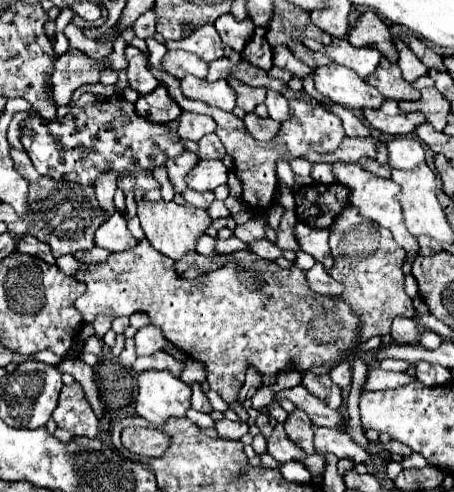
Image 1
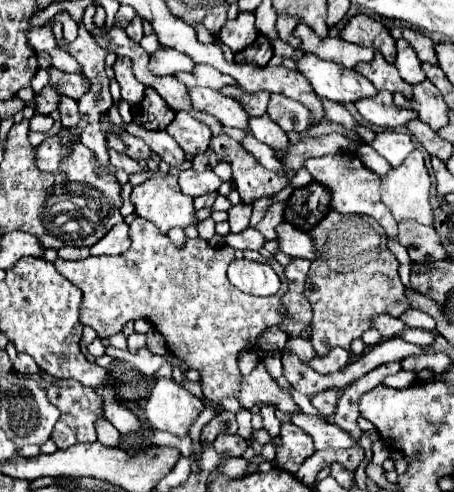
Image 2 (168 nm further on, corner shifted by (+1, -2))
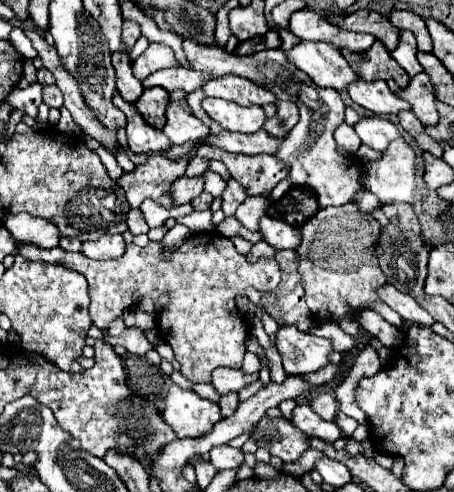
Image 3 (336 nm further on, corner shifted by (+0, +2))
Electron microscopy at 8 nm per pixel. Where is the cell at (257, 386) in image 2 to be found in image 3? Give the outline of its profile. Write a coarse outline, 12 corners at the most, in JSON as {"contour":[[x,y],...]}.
{"contour":[[215,368],[211,384],[219,394],[239,392],[259,374]]}

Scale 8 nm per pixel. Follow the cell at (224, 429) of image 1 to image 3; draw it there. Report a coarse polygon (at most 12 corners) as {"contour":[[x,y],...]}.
{"contour":[[227,444],[211,450],[211,464],[217,470],[237,468],[243,454]]}

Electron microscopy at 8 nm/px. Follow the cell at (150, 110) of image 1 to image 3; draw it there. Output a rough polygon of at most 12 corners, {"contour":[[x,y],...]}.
{"contour":[[147,88],[135,102],[153,128],[165,126],[169,94],[163,88]]}

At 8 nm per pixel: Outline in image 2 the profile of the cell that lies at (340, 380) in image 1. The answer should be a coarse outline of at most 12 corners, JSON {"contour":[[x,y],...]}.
{"contour":[[332,348],[326,358],[314,358],[310,366],[320,374],[346,368],[350,352]]}

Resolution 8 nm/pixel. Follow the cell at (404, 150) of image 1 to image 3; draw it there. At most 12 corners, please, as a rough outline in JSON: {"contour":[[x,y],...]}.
{"contour":[[381,116],[355,126],[363,144],[383,152],[399,138],[395,124]]}

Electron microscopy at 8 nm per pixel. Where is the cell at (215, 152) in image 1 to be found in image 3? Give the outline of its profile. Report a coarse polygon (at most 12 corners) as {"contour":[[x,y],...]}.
{"contour":[[189,160],[185,176],[199,176],[209,170],[209,160]]}

